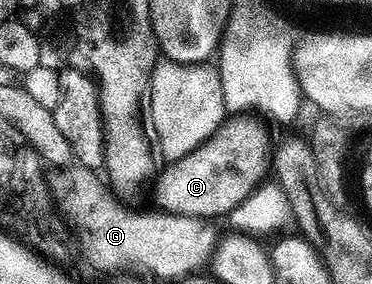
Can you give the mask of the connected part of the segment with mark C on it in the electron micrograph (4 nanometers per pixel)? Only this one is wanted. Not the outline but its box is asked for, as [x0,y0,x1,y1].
[155,115,273,219]

